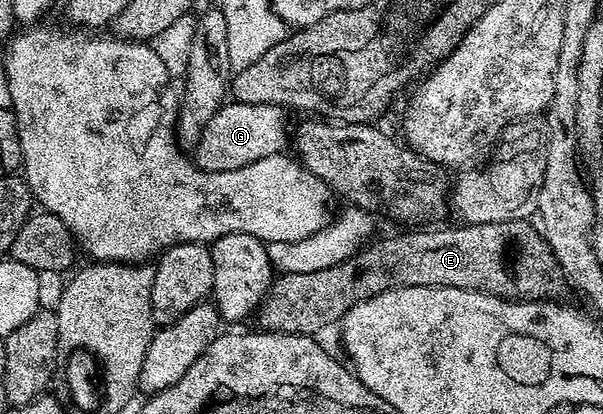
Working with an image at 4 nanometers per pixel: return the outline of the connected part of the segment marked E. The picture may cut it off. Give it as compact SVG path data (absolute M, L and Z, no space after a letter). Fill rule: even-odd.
M527 220L481 225L460 223L457 224L457 229L416 227L411 231L404 231L408 233L396 233L393 237L382 238L374 245L369 244L361 248L355 257L348 257L334 267L326 267L322 271L279 274L273 280L267 295L264 296L263 303L260 304L259 328L265 333L293 333L303 337L320 335L327 325L332 325L335 321L336 324L343 322L344 316L359 301L402 287L426 287L427 285L458 287L466 291L478 291L486 295L503 297L506 301L555 298L562 277L560 265L541 230L532 224L531 220Z

